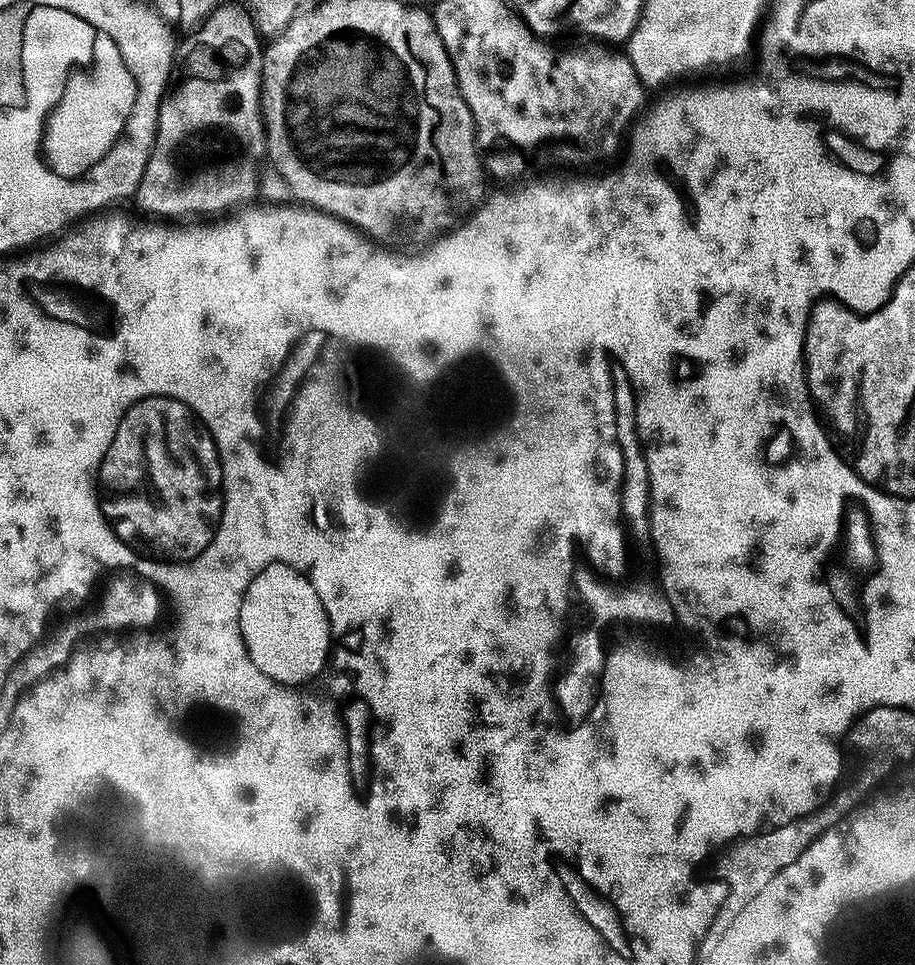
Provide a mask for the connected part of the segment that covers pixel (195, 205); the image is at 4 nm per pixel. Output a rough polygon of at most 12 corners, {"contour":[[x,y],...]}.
{"contour":[[221,3],[191,33],[136,187],[149,217],[262,192],[262,40]]}

